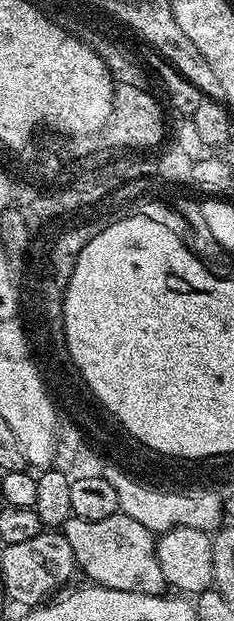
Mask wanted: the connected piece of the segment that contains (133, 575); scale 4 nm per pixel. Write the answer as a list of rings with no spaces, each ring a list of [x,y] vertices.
[[[118,512],[107,516],[107,520],[70,517],[63,525],[63,533],[71,552],[75,552],[77,568],[87,572],[95,586],[144,594],[159,594],[166,589],[163,568],[159,568],[157,559],[157,538],[131,516]]]

